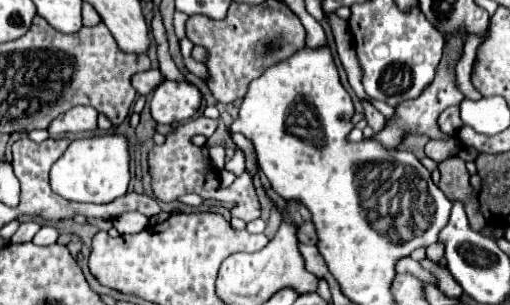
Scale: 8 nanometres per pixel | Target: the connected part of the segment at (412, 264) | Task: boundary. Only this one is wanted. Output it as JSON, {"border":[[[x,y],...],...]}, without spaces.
{"border":[[[409,256],[399,258],[399,260],[395,262],[395,272],[409,272],[409,274],[417,276],[417,278],[423,280],[423,282],[431,282],[431,284],[435,284],[435,278],[433,278],[431,274],[423,272],[423,268],[421,268],[413,258],[409,258]]]}

